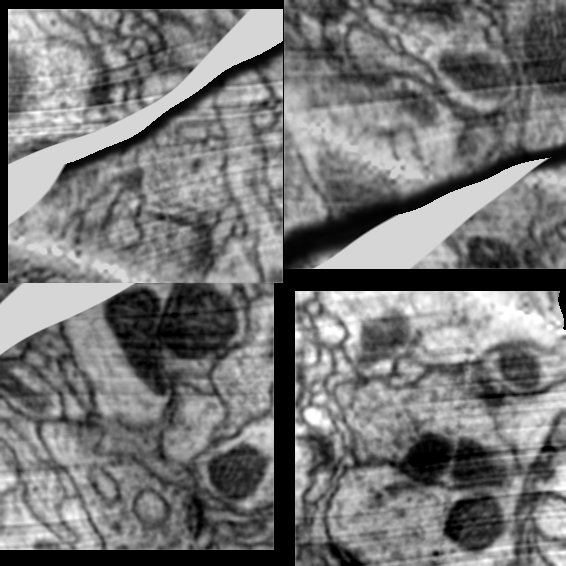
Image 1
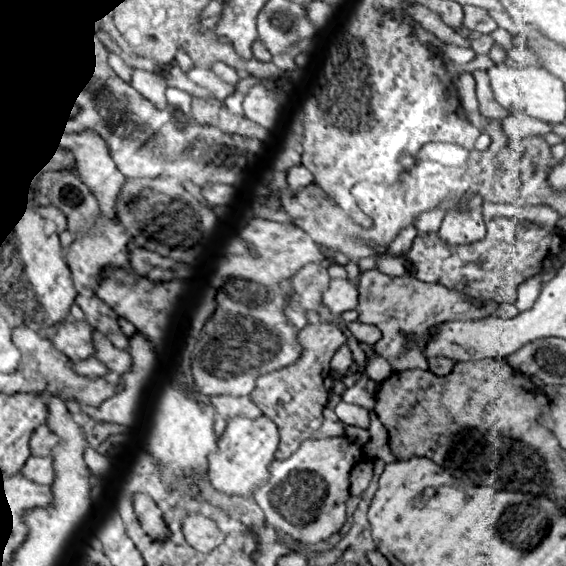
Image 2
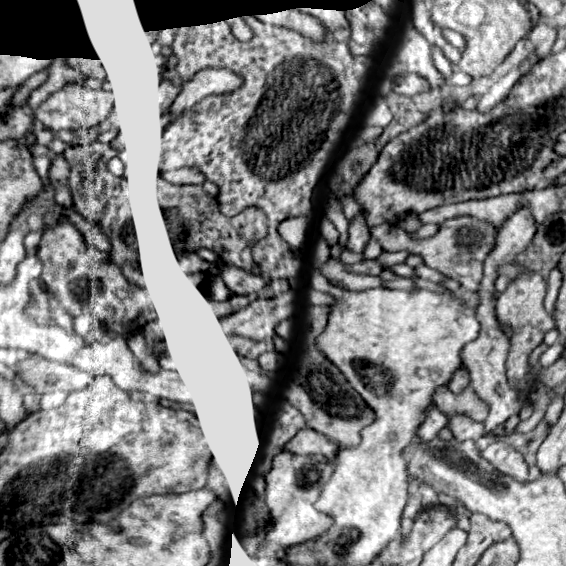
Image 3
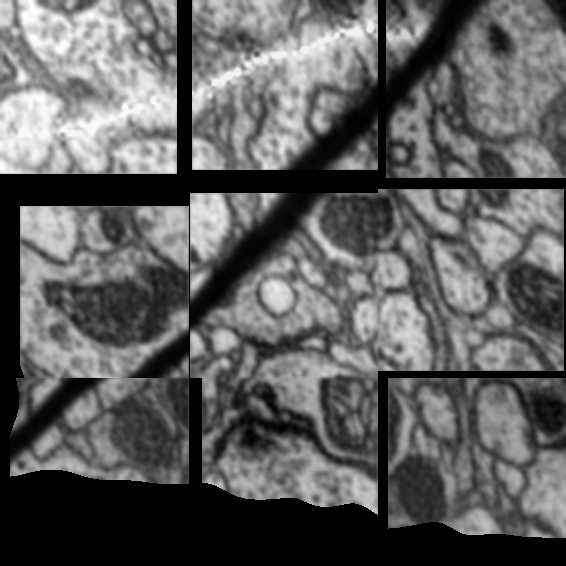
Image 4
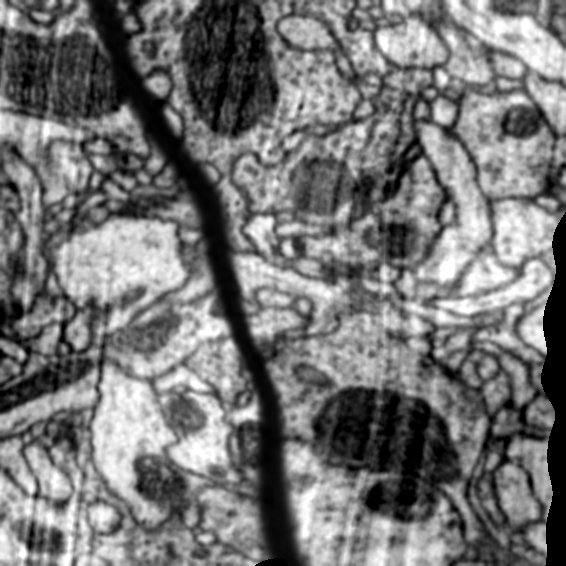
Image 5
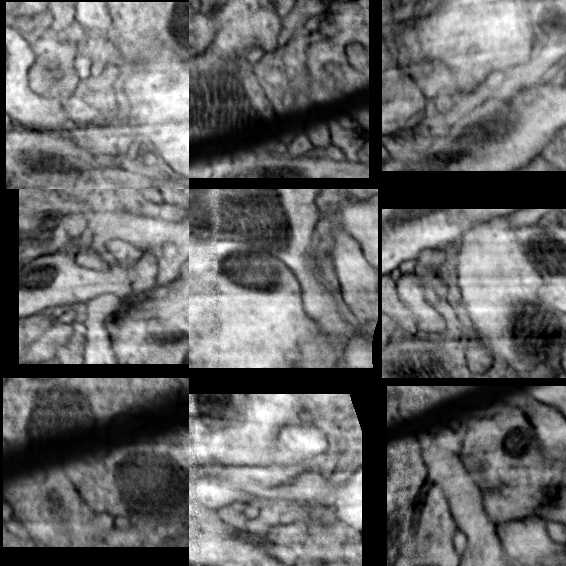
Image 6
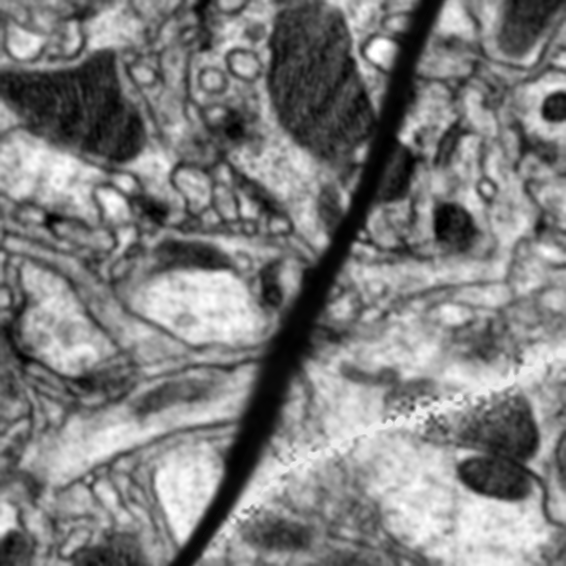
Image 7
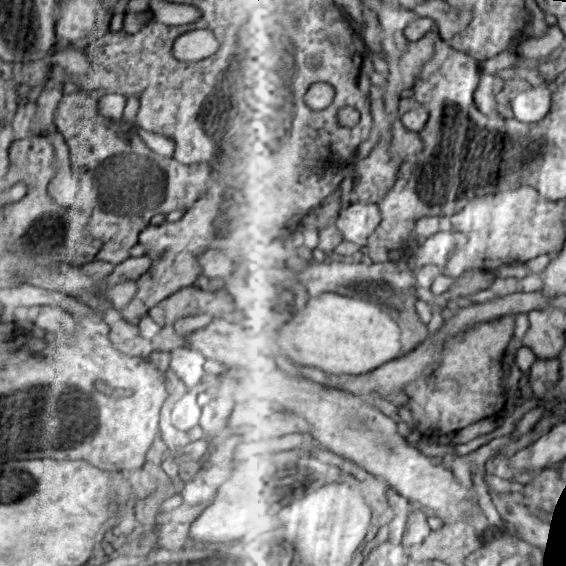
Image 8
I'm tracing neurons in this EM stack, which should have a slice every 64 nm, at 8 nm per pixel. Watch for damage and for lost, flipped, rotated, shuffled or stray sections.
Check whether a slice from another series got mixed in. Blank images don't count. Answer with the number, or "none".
4

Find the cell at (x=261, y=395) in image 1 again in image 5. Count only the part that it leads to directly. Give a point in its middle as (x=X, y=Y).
(x=219, y=363)

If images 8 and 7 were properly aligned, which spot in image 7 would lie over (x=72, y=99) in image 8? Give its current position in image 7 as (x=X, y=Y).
(x=446, y=92)

